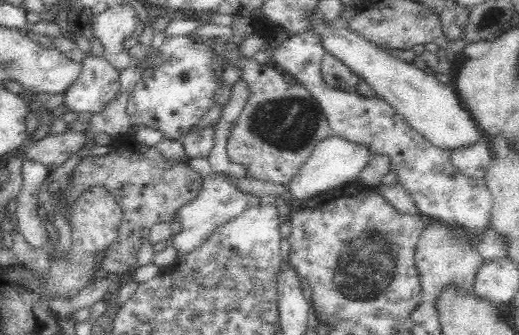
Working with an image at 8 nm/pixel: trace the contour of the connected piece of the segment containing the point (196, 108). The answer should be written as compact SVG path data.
M189 35L167 38L159 48L157 57L165 61L160 66L142 72L140 82L136 84L128 102L128 117L132 126L148 126L160 130L167 138L178 138L188 133L213 106L215 91L222 85L222 72L227 65L224 58L214 52L210 42Z

